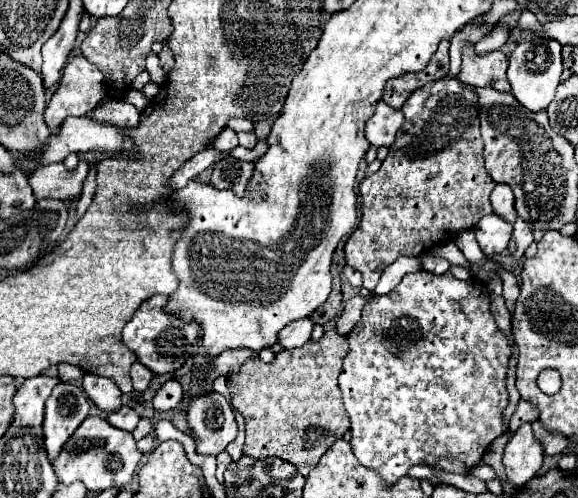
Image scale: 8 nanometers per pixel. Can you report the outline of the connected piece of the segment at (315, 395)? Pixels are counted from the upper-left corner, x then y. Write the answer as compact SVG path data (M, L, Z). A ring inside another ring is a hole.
M328 329L320 341L308 341L302 347L280 351L272 363L262 363L258 357L246 361L242 369L228 377L230 403L240 411L246 423L246 443L242 451L250 457L280 457L294 467L300 469L304 477L308 477L310 469L314 469L322 457L330 449L330 445L350 429L350 417L342 405L342 393L338 387L338 375L342 373L342 361L348 355L348 339L338 335L336 329Z

